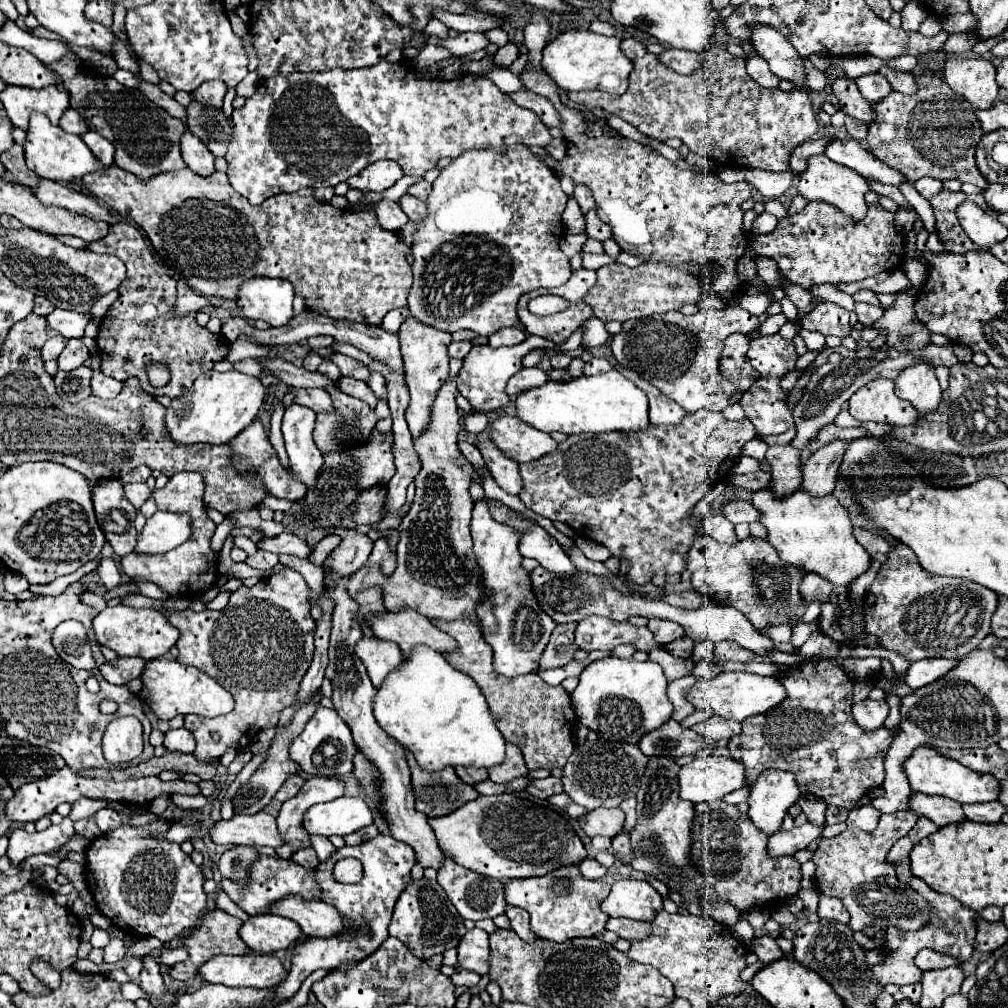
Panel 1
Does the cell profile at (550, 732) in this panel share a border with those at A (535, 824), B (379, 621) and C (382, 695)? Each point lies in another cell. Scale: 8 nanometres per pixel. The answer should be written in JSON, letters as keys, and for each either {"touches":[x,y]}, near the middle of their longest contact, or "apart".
{"A":"apart","B":{"touches":[446,633]},"C":{"touches":[481,694]}}

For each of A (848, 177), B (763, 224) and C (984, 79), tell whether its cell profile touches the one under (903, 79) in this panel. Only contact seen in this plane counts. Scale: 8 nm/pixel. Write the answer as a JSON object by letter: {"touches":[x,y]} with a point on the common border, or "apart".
{"A":"apart","B":"apart","C":"apart"}

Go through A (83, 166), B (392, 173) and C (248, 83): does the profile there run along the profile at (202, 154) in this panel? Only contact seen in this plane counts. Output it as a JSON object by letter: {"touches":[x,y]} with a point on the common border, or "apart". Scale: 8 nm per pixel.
{"A":"apart","B":"apart","C":"apart"}

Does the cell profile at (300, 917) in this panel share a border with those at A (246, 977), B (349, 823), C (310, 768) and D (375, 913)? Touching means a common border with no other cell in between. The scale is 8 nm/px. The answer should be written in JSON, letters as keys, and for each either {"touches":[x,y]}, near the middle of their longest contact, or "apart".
{"A":"apart","B":"apart","C":"apart","D":{"touches":[340,917]}}

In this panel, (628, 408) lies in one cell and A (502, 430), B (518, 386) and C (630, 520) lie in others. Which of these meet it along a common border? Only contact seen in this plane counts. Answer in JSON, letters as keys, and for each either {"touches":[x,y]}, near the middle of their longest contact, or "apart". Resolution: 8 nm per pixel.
{"A":{"touches":[531,425]},"B":{"touches":[532,387]},"C":{"touches":[610,431]}}

